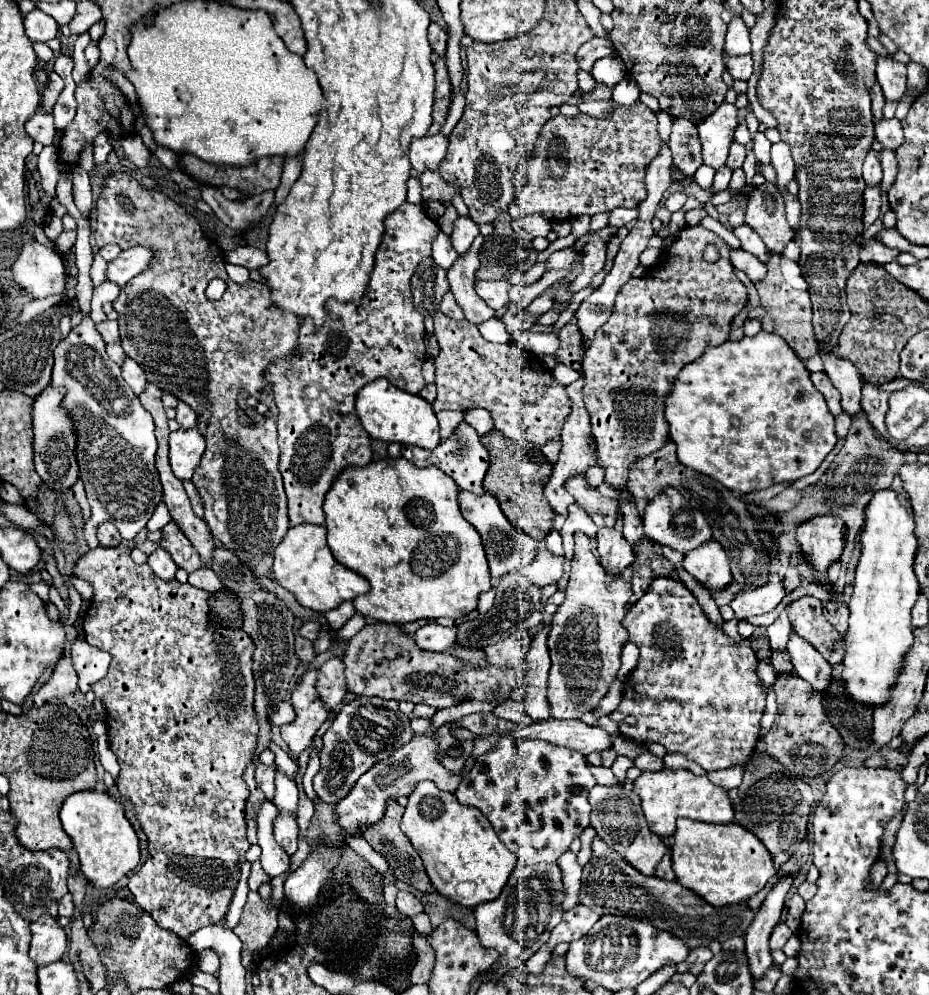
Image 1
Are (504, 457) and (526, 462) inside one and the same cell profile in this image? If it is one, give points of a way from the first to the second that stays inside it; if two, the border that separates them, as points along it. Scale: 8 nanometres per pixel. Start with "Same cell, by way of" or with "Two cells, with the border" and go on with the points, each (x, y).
Same cell, by way of (514, 465)

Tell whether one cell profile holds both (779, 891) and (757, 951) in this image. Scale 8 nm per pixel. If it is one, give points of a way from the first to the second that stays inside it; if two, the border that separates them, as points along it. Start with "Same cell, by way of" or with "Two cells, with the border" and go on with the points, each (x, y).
Same cell, by way of (758, 944)

